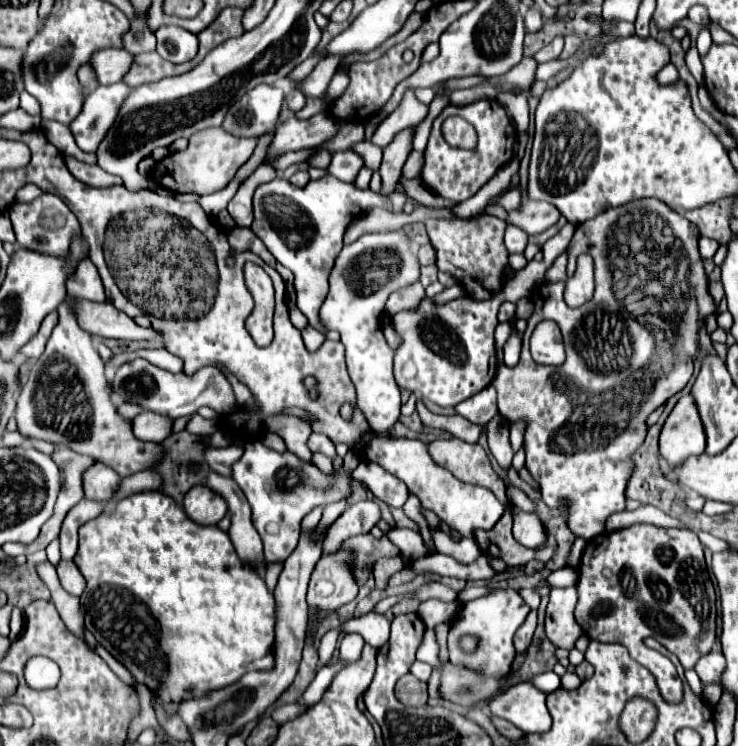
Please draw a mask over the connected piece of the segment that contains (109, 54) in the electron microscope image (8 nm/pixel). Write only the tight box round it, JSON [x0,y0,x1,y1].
[90,48,134,86]

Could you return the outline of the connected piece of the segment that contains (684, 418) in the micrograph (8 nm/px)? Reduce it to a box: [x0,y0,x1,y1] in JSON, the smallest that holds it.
[660,396,706,466]

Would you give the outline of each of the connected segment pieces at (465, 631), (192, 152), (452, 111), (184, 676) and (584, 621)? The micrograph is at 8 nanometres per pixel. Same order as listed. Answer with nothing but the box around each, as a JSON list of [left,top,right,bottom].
[[448,588,530,676],[152,128,256,196],[422,100,516,202],[74,490,274,702],[574,524,716,670]]

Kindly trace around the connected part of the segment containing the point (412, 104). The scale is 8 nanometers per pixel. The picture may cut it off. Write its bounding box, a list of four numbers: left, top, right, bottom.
[372,90,428,148]

